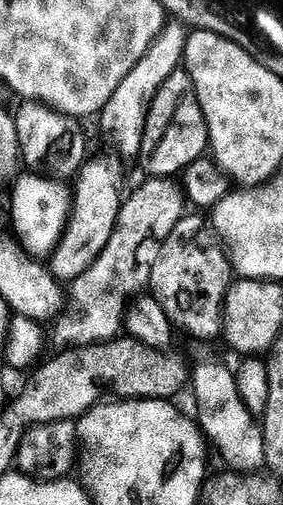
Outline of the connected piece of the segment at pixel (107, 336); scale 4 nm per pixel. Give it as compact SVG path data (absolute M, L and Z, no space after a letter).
M151 177L147 181L133 197L129 198L128 196L122 204L117 230L109 236L109 243L104 251L102 251L92 266L71 283L73 297L86 316L85 329L92 336L90 337L92 340L113 340L120 334L119 329L122 330L124 317L129 305L127 297L133 294L133 296L140 294L149 284L151 265L141 263L147 245L151 245L154 242L154 245L160 245L172 238L182 218L186 216L187 195L184 188L176 184L177 181L174 178L155 179Z

